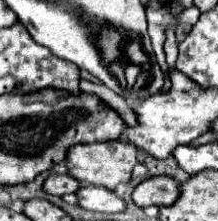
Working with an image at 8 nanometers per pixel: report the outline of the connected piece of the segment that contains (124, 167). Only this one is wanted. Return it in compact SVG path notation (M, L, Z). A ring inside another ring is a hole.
M103 141L103 143L87 143L73 145L67 155L69 175L79 181L89 181L93 185L101 185L107 189L115 189L119 183L127 183L131 179L131 171L137 165L139 151L133 145L123 141Z

